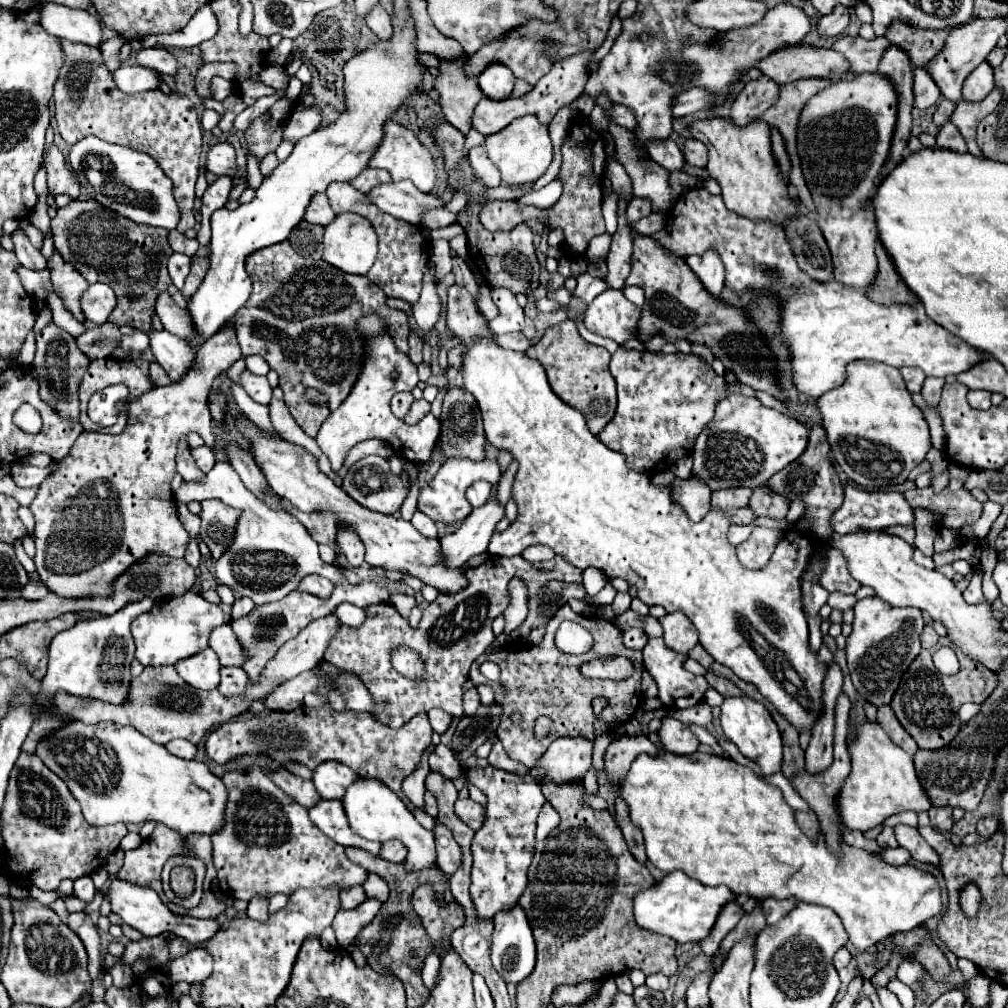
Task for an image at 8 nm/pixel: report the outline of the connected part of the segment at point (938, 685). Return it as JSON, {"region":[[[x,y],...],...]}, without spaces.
{"region":[[[921,649],[917,659],[907,669],[905,677],[901,679],[901,685],[891,701],[891,709],[903,729],[917,741],[919,749],[943,749],[949,745],[949,739],[957,735],[957,729],[961,727],[961,721],[957,717],[957,711],[963,703],[983,703],[993,689],[997,687],[997,675],[985,669],[983,665],[977,665],[969,657],[965,657],[959,649],[955,649],[961,669],[957,675],[941,675],[933,661],[931,651]]]}

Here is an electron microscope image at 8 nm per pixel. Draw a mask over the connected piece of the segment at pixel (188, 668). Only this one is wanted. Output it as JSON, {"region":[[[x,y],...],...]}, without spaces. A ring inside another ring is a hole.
{"region":[[[211,647],[185,661],[179,661],[175,665],[175,669],[185,679],[185,683],[189,683],[195,689],[211,691],[211,689],[217,689],[217,685],[221,681],[221,677],[219,677],[221,665]]]}

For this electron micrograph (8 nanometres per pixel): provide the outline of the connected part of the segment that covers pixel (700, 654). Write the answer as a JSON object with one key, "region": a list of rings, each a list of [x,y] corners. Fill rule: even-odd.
{"region":[[[697,645],[693,651],[689,651],[689,657],[691,659],[695,659],[695,661],[699,661],[701,665],[705,665],[705,667],[709,667],[711,663],[713,663],[713,657],[701,647],[701,645]]]}

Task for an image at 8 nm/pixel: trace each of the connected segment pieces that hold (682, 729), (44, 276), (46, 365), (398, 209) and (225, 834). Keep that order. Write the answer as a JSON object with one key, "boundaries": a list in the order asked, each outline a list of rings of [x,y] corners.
{"boundaries":[[[[673,717],[663,719],[659,737],[661,737],[663,749],[673,751],[677,755],[691,755],[699,747],[699,739],[695,737],[695,733],[687,725],[683,725],[681,721],[677,721]]],[[[19,267],[17,273],[19,273],[19,279],[21,279],[25,291],[29,293],[29,297],[33,297],[35,301],[45,301],[43,283],[49,281],[49,269],[43,269],[43,271],[27,271],[25,267]]],[[[49,323],[41,331],[37,331],[35,341],[37,341],[37,353],[35,353],[33,367],[39,371],[41,399],[45,403],[57,405],[57,413],[61,413],[61,417],[79,419],[79,395],[77,395],[77,389],[79,389],[79,383],[81,383],[81,377],[85,375],[85,369],[91,363],[89,357],[85,357],[77,349],[75,339],[69,337],[69,333],[59,329],[55,323]]],[[[399,181],[389,185],[379,185],[371,189],[367,197],[385,213],[399,217],[411,225],[421,225],[425,211],[435,207],[445,207],[445,203],[429,193],[421,193],[411,181]]],[[[257,767],[247,773],[231,771],[223,783],[229,791],[229,803],[225,825],[221,833],[213,835],[213,855],[217,879],[223,880],[220,886],[226,894],[251,901],[257,895],[267,899],[277,893],[291,895],[301,887],[329,889],[337,885],[343,889],[367,881],[369,871],[351,863],[345,847],[325,837],[309,819],[307,809],[287,797]]]]}

